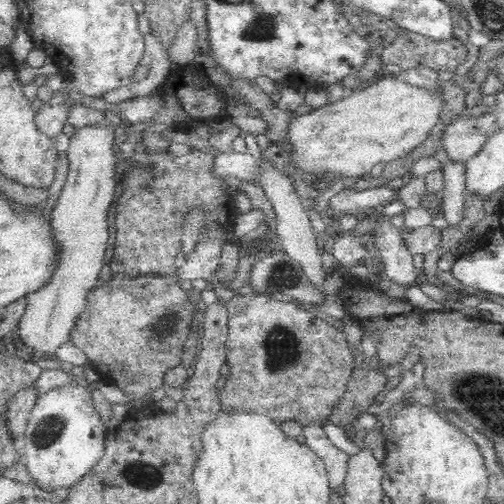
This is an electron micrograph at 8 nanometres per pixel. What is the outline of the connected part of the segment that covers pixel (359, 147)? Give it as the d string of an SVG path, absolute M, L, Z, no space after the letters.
M381 74L374 80L345 94L334 103L314 109L307 114L294 118L289 124L287 140L293 146L291 157L309 175L309 179L317 184L322 173L333 173L337 177L362 177L372 171L376 164L385 164L411 153L420 146L439 121L446 99L441 89L436 92L419 88L402 81L400 77Z

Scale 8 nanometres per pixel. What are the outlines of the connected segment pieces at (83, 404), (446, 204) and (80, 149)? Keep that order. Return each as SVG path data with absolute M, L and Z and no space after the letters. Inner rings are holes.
M71 377L68 384L39 393L20 443L23 463L36 484L53 494L64 486L72 488L79 483L104 457L106 428L103 426L92 402L91 387L83 381Z
M450 160L443 166L444 189L438 198L438 204L450 227L456 227L463 220L466 172L468 170L464 160Z
M110 121L99 124L86 124L82 128L76 128L76 132L70 136L70 146L67 148L67 155L70 161L68 177L65 186L62 188L59 200L52 210L52 225L56 241L60 246L60 258L58 258L55 273L49 283L45 284L36 292L26 295L26 312L20 319L17 332L21 340L29 347L35 355L53 357L58 346L71 338L70 332L74 329L80 314L86 306L86 296L94 288L100 269L105 264L105 252L108 248L108 222L107 213L114 200L116 186L115 162L117 154L114 144L114 129L109 125Z

